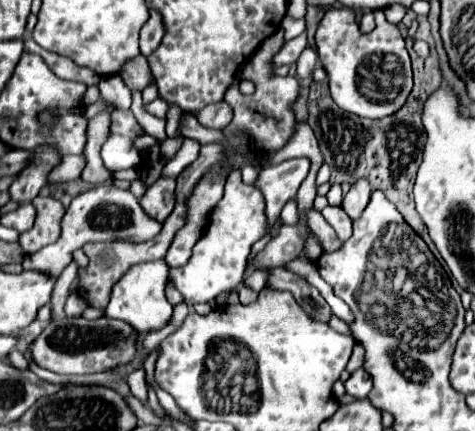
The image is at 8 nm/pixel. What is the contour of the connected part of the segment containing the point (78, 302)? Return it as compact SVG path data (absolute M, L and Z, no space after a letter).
M71 294L71 298L65 304L65 314L67 316L81 316L81 312L87 308L85 300L79 294Z

